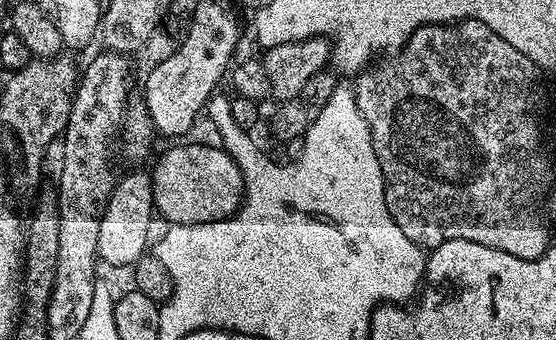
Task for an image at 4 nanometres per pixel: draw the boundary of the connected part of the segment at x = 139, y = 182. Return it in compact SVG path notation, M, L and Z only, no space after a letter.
M127 173L118 178L115 189L106 205L102 206L97 227L97 251L99 261L107 265L134 266L149 249L147 236L151 233L153 202L151 199L151 174Z

